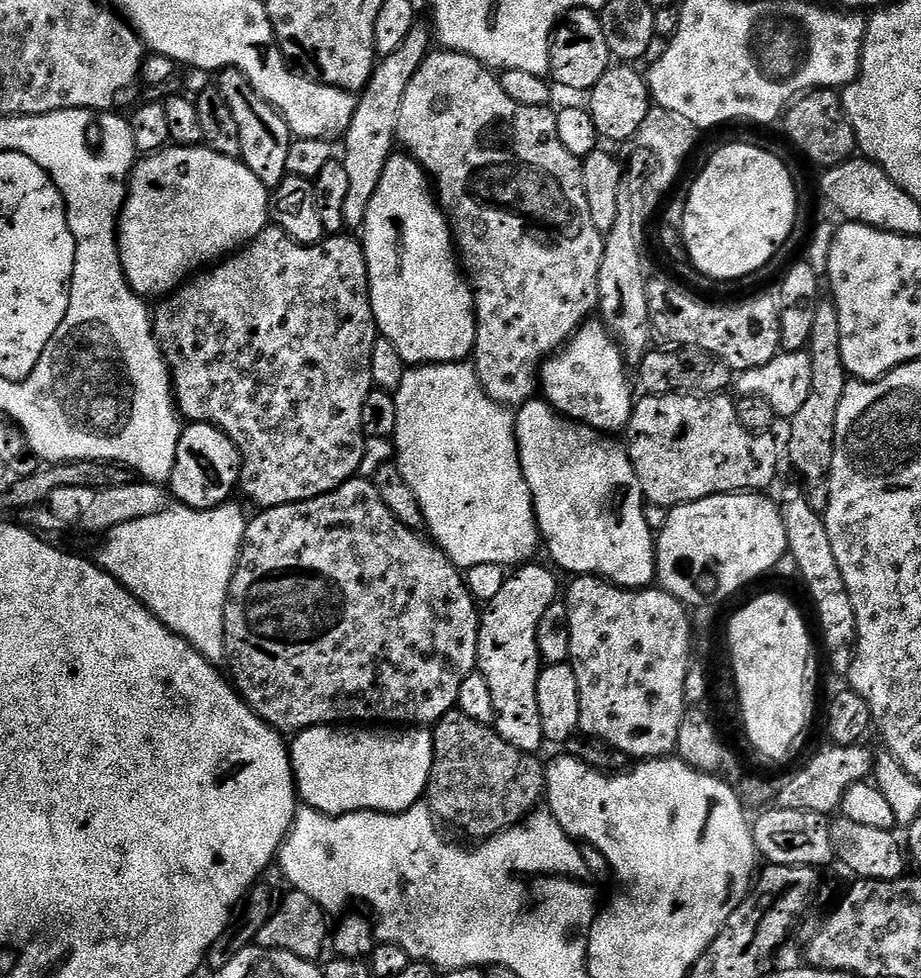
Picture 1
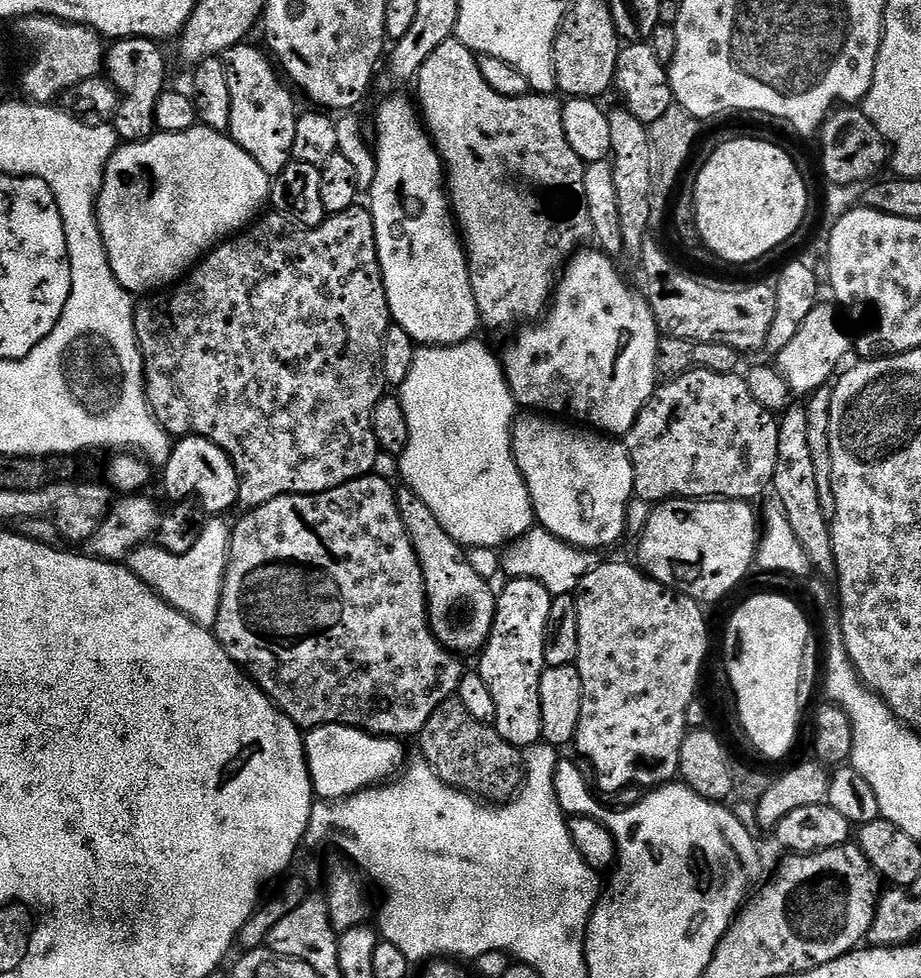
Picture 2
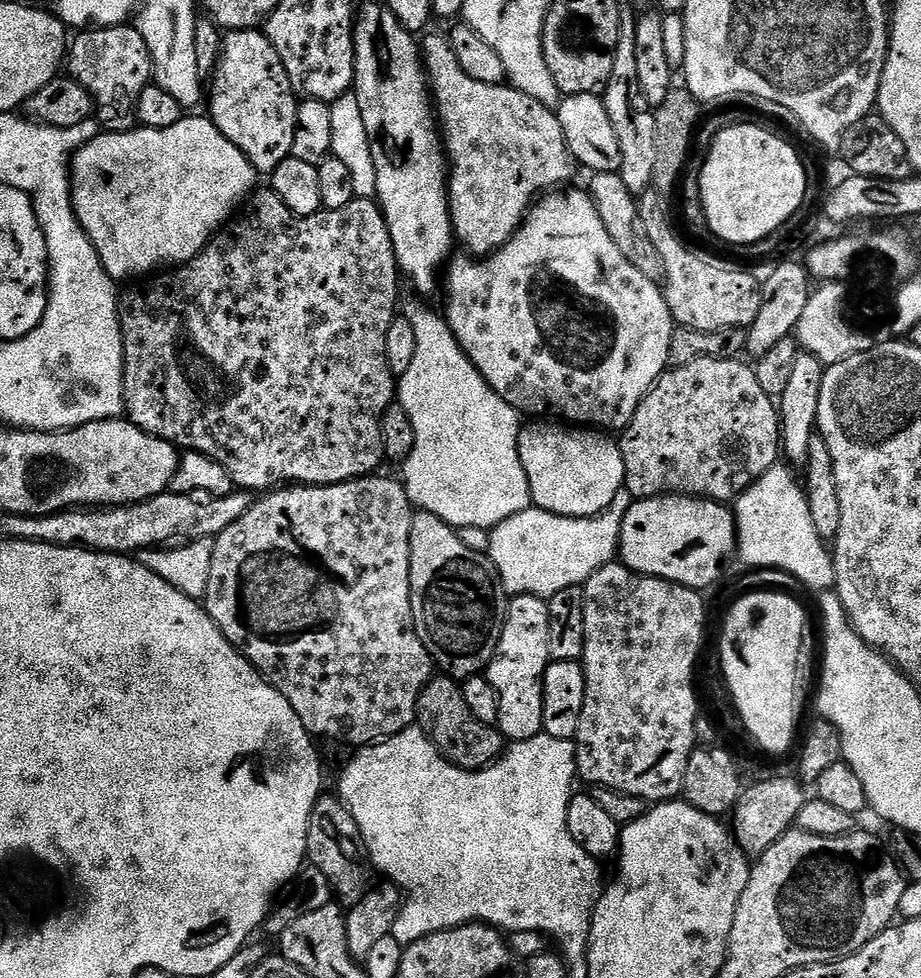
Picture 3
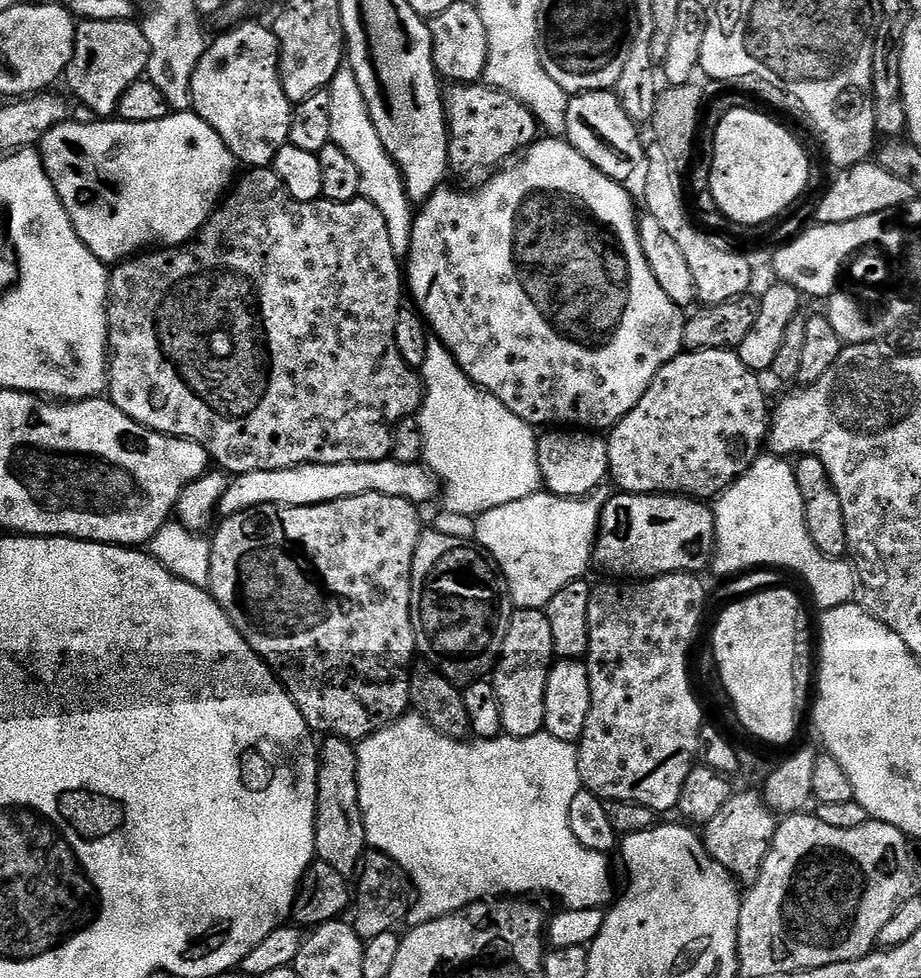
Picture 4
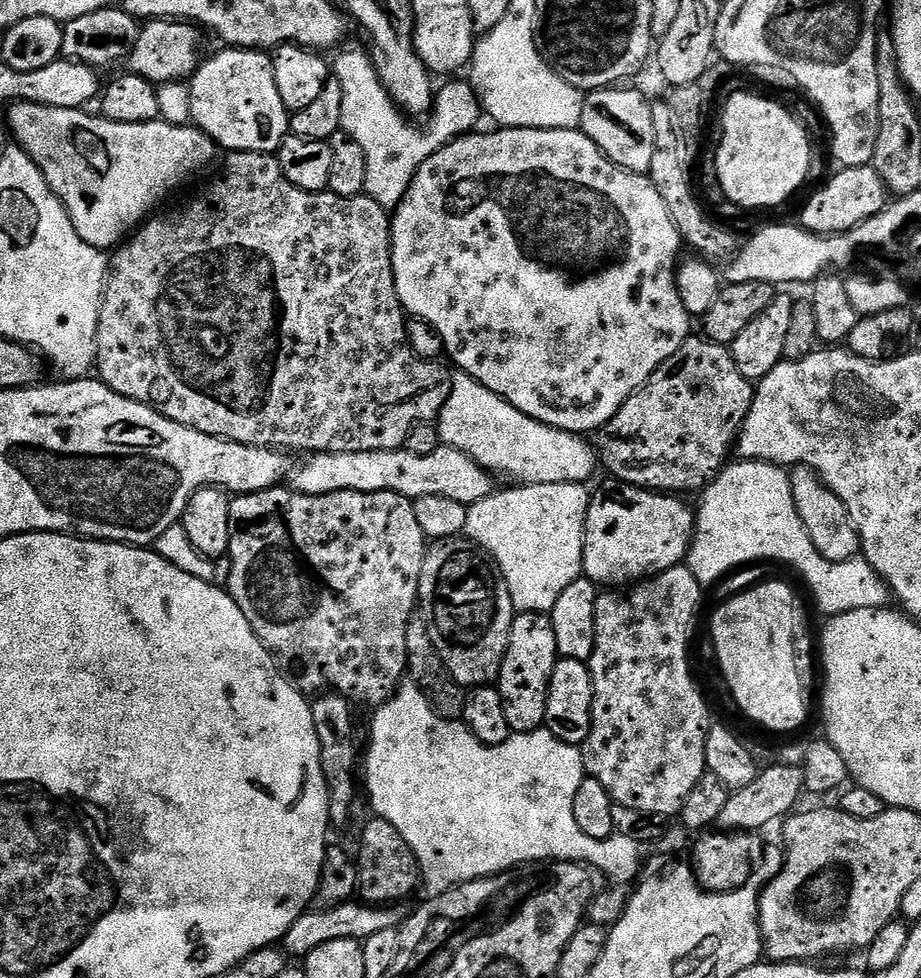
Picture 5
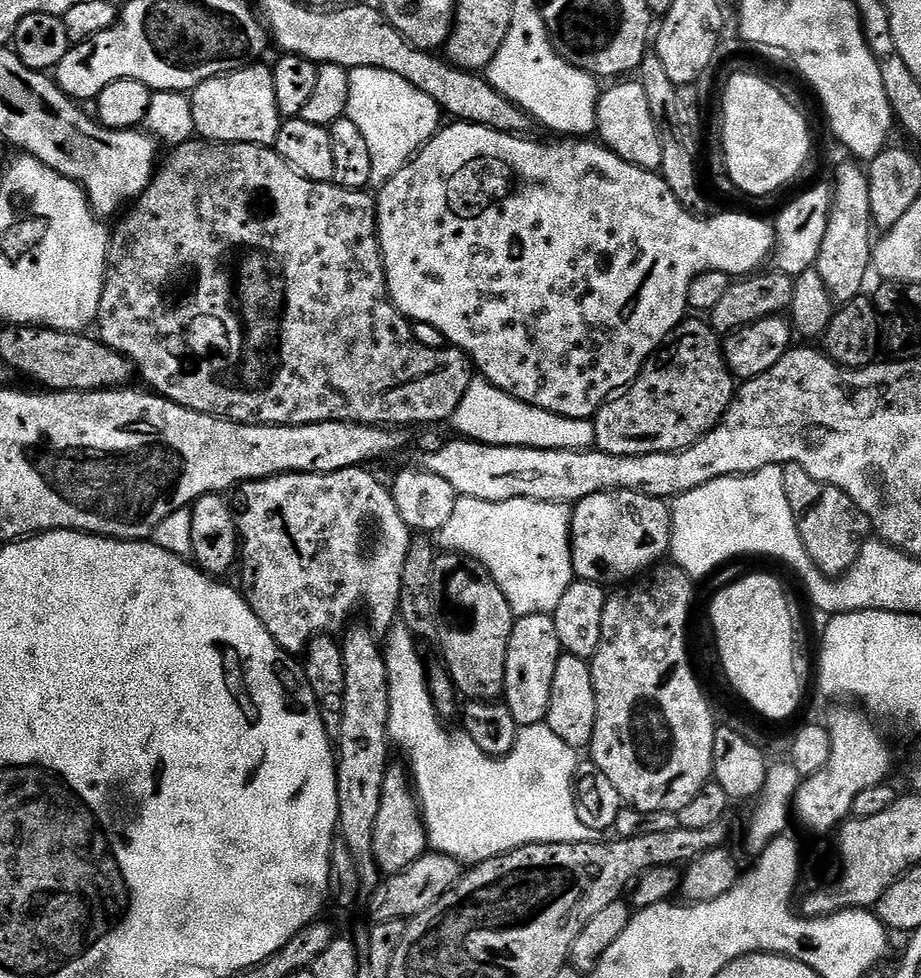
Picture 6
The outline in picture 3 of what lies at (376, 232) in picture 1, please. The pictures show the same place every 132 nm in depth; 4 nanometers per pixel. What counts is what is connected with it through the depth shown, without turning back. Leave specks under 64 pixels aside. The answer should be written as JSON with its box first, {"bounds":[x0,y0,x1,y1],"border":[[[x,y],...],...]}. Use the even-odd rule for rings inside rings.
{"bounds":[354,3,454,296],"border":[[[365,3],[359,9],[354,34],[356,51],[356,82],[354,94],[358,98],[358,110],[362,110],[362,122],[370,138],[372,157],[376,167],[376,194],[380,209],[384,211],[386,226],[394,244],[396,264],[401,277],[408,280],[428,296],[436,288],[436,275],[449,263],[454,249],[452,214],[448,210],[448,177],[446,153],[430,99],[430,81],[424,71],[422,48],[417,37],[408,32],[389,10],[387,3]]]}

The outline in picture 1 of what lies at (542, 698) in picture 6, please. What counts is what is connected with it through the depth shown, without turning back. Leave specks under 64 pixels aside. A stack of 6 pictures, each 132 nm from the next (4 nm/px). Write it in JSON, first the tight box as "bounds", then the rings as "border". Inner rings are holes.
{"bounds":[476,562,558,754],"border":[[[528,562],[517,567],[509,575],[506,586],[502,586],[502,594],[483,609],[476,655],[476,667],[482,678],[486,678],[494,697],[496,733],[510,742],[510,746],[533,754],[539,753],[539,748],[546,744],[542,717],[538,715],[538,678],[542,667],[538,622],[542,622],[542,614],[546,614],[546,610],[558,600],[557,573],[551,567],[543,568],[536,563]]]}

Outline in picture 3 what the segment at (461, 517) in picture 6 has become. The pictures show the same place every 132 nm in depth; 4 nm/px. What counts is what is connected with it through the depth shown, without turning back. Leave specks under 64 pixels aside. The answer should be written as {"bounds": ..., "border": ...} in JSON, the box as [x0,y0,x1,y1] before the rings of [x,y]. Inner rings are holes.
{"bounds":[487,490,633,598],"border":[[[621,490],[609,508],[598,516],[559,516],[533,506],[506,518],[506,522],[491,529],[488,538],[487,555],[498,573],[499,583],[509,593],[541,598],[551,598],[567,588],[584,585],[599,568],[617,559],[622,518],[626,518],[626,510],[630,510],[633,499],[627,490]]]}

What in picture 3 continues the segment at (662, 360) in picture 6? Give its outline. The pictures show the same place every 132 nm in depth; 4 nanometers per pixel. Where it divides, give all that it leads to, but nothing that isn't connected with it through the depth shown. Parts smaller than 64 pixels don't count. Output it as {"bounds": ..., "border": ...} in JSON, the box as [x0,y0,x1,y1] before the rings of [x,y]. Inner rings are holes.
{"bounds":[618,358,782,502],"border":[[[698,358],[681,368],[669,367],[664,375],[656,381],[656,385],[651,388],[644,401],[638,406],[638,410],[632,415],[632,421],[627,428],[623,429],[618,443],[622,462],[624,463],[624,488],[633,498],[637,500],[649,500],[651,496],[699,496],[706,500],[717,502],[732,502],[736,497],[743,494],[755,484],[757,478],[766,474],[771,468],[777,467],[778,461],[782,456],[782,445],[780,442],[780,414],[778,404],[773,397],[762,390],[761,384],[756,377],[756,369],[751,363],[743,364],[743,359],[723,360],[722,358]]]}

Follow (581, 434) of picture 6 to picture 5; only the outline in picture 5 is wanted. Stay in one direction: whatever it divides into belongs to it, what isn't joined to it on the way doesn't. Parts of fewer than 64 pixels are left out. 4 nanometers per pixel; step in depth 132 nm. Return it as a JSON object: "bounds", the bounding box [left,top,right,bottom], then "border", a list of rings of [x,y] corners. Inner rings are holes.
{"bounds":[438,374,598,484],"border":[[[463,374],[452,376],[452,389],[446,406],[439,414],[438,427],[441,441],[449,448],[465,452],[475,464],[481,464],[493,474],[501,472],[504,476],[513,476],[513,481],[525,484],[584,484],[598,469],[598,452],[587,444],[583,435],[563,432],[546,426],[510,406],[498,394],[486,390],[483,386]]]}

